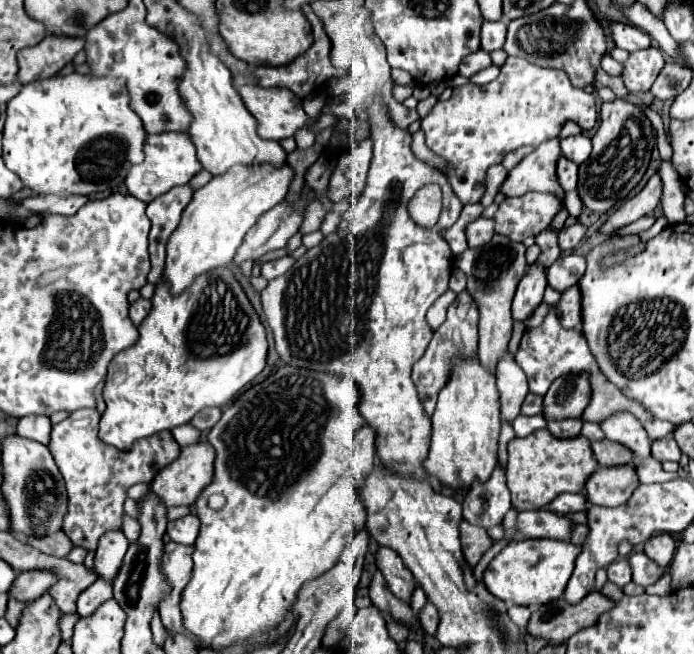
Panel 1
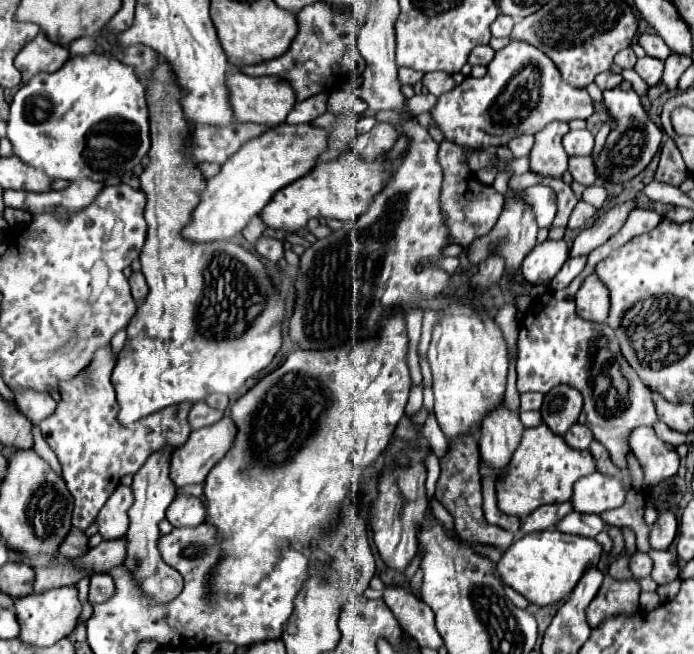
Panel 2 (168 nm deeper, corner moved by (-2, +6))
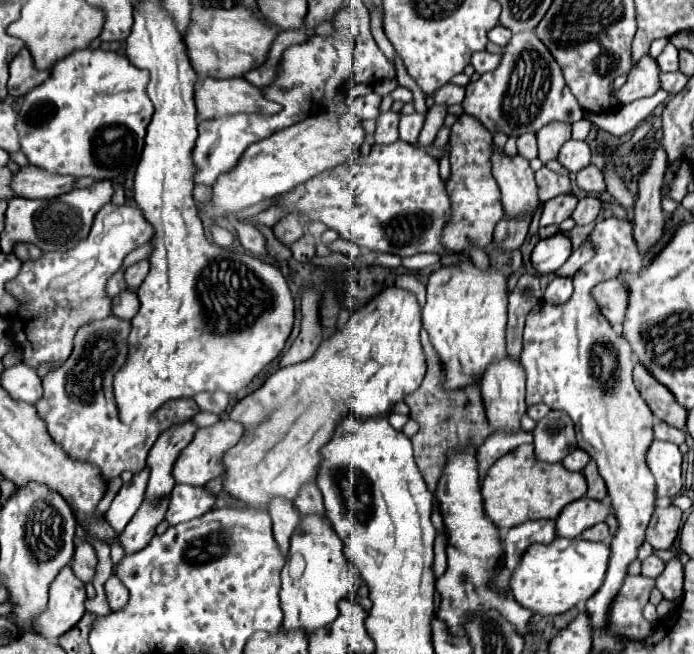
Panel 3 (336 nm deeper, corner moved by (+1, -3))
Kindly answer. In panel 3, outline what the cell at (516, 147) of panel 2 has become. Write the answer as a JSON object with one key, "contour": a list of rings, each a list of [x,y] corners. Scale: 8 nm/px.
{"contour":[[[521,134],[519,140],[517,140],[517,150],[527,160],[537,158],[537,138],[535,138],[535,134]]]}

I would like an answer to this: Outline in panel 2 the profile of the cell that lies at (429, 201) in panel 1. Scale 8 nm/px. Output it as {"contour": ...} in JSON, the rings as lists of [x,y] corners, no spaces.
{"contour":[[[442,141],[438,159],[440,165],[444,167],[444,177],[441,187],[441,207],[446,219],[446,226],[449,230],[451,243],[459,245],[470,245],[476,237],[486,235],[494,223],[498,221],[502,209],[504,209],[504,197],[496,193],[490,185],[482,185],[476,181],[472,171],[462,163],[464,147],[458,147],[456,143]]]}

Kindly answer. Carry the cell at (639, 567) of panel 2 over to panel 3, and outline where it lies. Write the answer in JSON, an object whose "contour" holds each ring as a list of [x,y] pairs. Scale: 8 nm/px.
{"contour":[[[649,556],[647,560],[643,560],[643,574],[645,576],[651,576],[651,578],[657,578],[661,572],[665,570],[665,562],[659,558],[659,556]]]}

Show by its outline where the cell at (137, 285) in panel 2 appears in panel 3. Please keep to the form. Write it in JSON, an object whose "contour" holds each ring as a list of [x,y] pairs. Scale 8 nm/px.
{"contour":[[[143,258],[141,262],[137,262],[137,264],[129,266],[129,268],[125,270],[125,280],[127,280],[129,288],[137,290],[137,288],[141,286],[143,278],[147,276],[147,272],[149,272],[149,258]]]}

